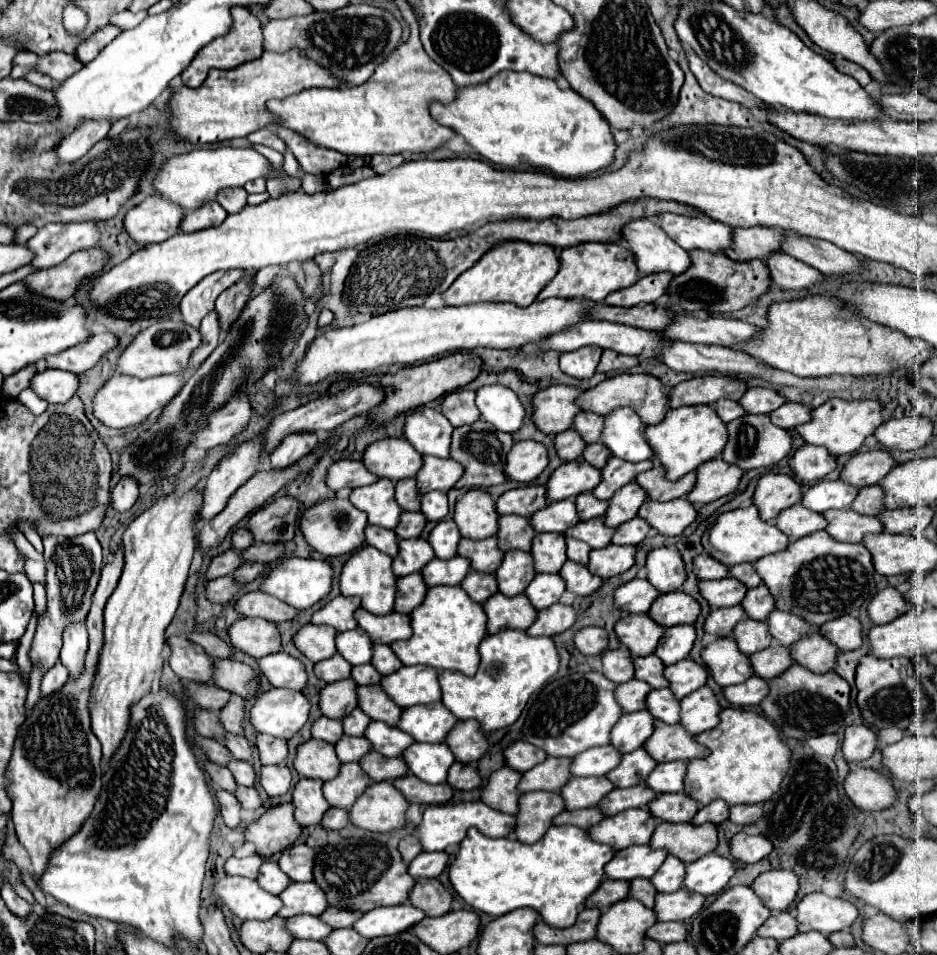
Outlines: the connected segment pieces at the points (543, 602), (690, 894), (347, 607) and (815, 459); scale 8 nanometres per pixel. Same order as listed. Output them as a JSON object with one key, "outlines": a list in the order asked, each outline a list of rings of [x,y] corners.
{"outlines":[[[[540,573],[528,585],[526,595],[532,601],[532,605],[540,611],[540,609],[546,609],[546,607],[558,603],[564,591],[566,591],[566,587],[564,587],[564,579],[560,579],[560,575]]],[[[684,889],[674,893],[658,893],[654,911],[658,915],[658,921],[688,921],[702,911],[704,901],[704,895],[696,895],[694,891]]],[[[338,595],[334,597],[330,603],[326,603],[320,611],[314,613],[312,623],[314,625],[330,625],[336,631],[348,631],[348,629],[356,629],[358,623],[354,619],[354,611],[360,607],[360,599],[358,597],[344,597]]],[[[804,445],[792,455],[790,465],[800,481],[820,481],[836,469],[836,457],[824,447]]]]}

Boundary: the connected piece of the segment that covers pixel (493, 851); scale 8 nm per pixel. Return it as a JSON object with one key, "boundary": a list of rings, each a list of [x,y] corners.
{"boundary":[[[574,825],[550,827],[548,833],[532,845],[520,843],[514,837],[488,837],[474,827],[468,831],[466,839],[460,843],[460,851],[450,865],[450,881],[456,893],[474,909],[488,913],[492,917],[506,915],[520,907],[536,909],[542,919],[558,929],[572,927],[576,923],[588,895],[592,895],[604,881],[604,865],[614,857],[614,849],[606,843],[598,843],[590,837],[588,831]]]}

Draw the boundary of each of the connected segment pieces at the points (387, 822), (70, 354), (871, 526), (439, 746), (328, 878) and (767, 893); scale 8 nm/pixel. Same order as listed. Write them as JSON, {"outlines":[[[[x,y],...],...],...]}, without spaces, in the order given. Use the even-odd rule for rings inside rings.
{"outlines":[[[[382,781],[370,785],[362,793],[362,797],[350,809],[350,819],[360,829],[390,833],[402,829],[408,823],[408,807],[410,803],[400,797],[400,791],[396,791],[394,783]]],[[[94,333],[88,337],[88,341],[78,343],[76,347],[70,347],[68,351],[62,351],[60,355],[48,355],[44,359],[48,369],[64,369],[76,375],[82,375],[84,371],[92,369],[100,357],[116,347],[116,337],[112,333]]],[[[830,509],[824,513],[828,519],[826,531],[836,541],[848,541],[848,543],[860,543],[864,535],[868,533],[882,533],[884,525],[878,517],[866,517],[852,509]]],[[[412,743],[404,751],[404,761],[418,779],[446,783],[448,769],[456,763],[456,757],[446,743]]],[[[354,837],[318,849],[314,881],[324,889],[330,905],[356,911],[370,911],[376,905],[402,905],[408,901],[408,895],[416,885],[416,879],[408,875],[408,865],[398,847]]],[[[770,869],[762,873],[754,883],[754,891],[772,911],[788,909],[796,901],[798,889],[800,889],[798,875],[792,875],[792,871],[784,869]]]]}

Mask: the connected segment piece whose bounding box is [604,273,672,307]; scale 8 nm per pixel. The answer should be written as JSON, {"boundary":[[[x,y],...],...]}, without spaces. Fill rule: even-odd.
{"boundary":[[[652,273],[652,275],[640,275],[638,283],[618,289],[610,293],[604,301],[608,305],[618,305],[618,307],[632,307],[640,303],[654,303],[666,293],[668,281],[672,279],[670,273]]]}

